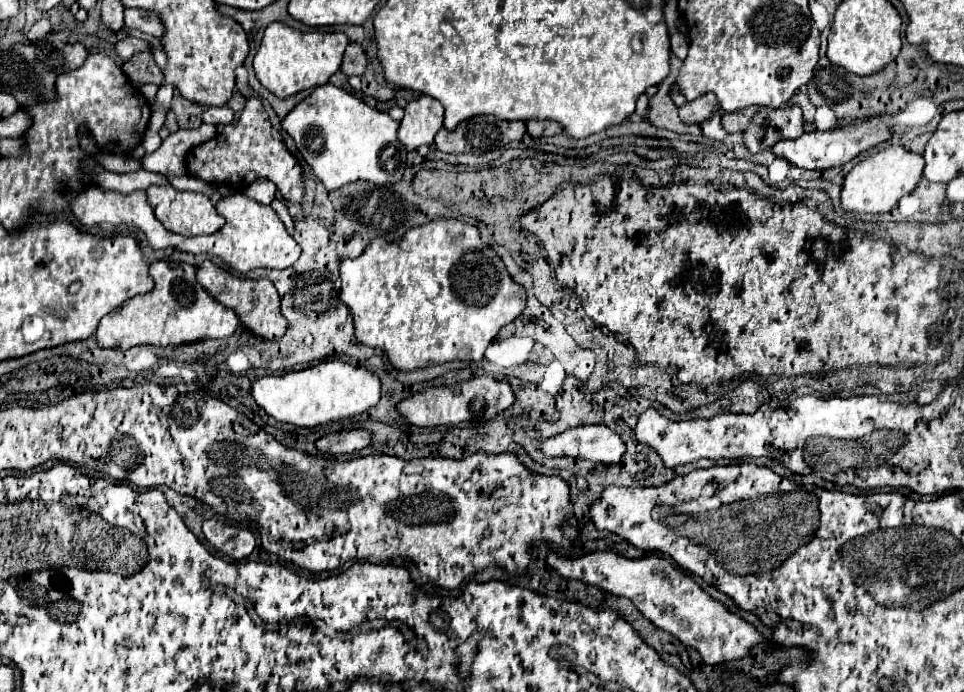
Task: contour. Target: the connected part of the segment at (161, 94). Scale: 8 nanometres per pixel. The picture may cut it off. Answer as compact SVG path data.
M173 84L161 86L161 88L159 88L159 92L157 92L157 102L159 102L159 104L163 104L165 108L169 108L169 106L171 106L171 98L173 98L173 90L175 90L175 86L173 86Z

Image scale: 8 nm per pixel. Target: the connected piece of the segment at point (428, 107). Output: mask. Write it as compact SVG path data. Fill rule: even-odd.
M417 96L407 102L405 116L397 130L399 140L407 150L433 144L435 134L443 126L443 106L431 96Z

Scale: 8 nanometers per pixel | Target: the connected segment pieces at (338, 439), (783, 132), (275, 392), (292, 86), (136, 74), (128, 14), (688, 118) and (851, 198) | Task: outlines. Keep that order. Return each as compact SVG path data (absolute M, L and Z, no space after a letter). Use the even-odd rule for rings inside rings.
M335 430L317 440L317 450L325 454L353 454L369 446L373 434L369 430Z
M783 104L781 108L759 108L749 128L745 128L743 144L749 152L757 154L779 140L799 138L803 132L803 114L799 106Z
M331 360L283 376L261 376L251 384L251 394L257 406L261 406L275 420L313 428L343 418L353 418L375 406L381 394L381 380L363 366Z
M269 24L255 54L253 68L257 80L277 98L289 98L297 92L323 86L341 68L349 38L341 32L299 32L287 24Z
M143 50L133 56L133 60L127 60L123 64L123 72L131 80L133 86L143 86L143 84L163 84L163 72L155 64L153 54L149 50Z
M125 8L125 24L127 28L133 30L141 30L149 36L161 36L163 32L163 24L159 20L159 16L155 12L149 10L141 10L141 8Z
M713 92L687 102L685 106L679 108L679 116L685 124L699 124L705 118L709 118L713 112L717 112L717 98L713 96Z
M887 146L851 168L843 182L841 204L847 212L889 212L897 206L901 196L915 190L915 186L923 178L923 166L925 160L921 154L915 154L903 146Z

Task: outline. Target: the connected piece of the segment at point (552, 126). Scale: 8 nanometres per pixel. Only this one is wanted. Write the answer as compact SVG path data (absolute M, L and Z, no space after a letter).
M529 120L527 132L531 136L555 136L561 132L561 124L557 124L555 120Z

